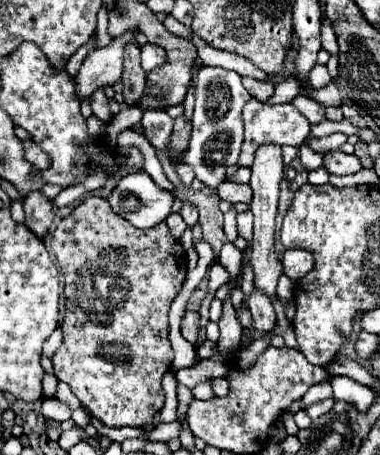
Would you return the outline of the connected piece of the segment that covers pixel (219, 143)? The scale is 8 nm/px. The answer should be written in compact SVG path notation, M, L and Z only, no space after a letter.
M203 66L197 82L197 100L193 112L193 132L187 150L179 152L173 158L173 164L185 164L195 172L195 178L201 180L209 188L217 188L225 178L225 170L229 164L237 164L241 142L243 142L243 124L241 110L249 100L249 92L241 84L241 76L237 72L225 68Z

